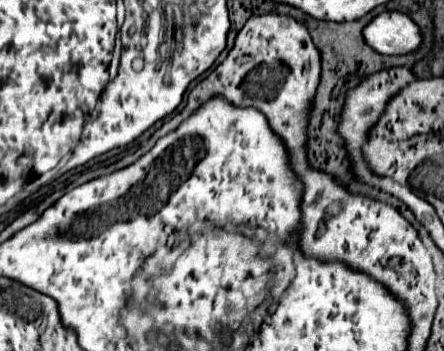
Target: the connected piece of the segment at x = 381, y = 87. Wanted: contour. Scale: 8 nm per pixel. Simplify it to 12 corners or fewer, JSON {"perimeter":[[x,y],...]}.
{"perimeter":[[409,67],[367,77],[347,93],[337,131],[351,159],[395,91],[417,81]]}

